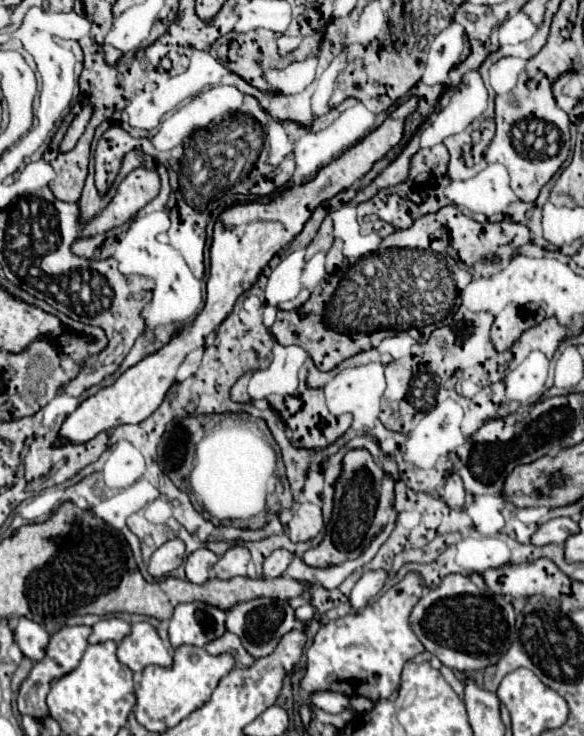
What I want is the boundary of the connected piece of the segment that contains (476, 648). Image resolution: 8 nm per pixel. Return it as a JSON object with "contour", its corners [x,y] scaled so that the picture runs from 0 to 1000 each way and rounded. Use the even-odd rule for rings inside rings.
{"contour":[[[769,780],[748,799],[728,802],[704,832],[704,853],[721,875],[762,905],[783,913],[813,913],[851,902],[875,878],[882,826],[861,810],[827,807],[800,783]]]}

